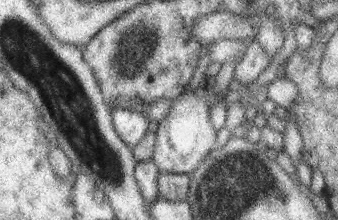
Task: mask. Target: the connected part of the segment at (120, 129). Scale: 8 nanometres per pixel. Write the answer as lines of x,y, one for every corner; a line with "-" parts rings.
126,109
111,110
111,122
116,135
132,149
147,132
148,119
140,112
131,112

